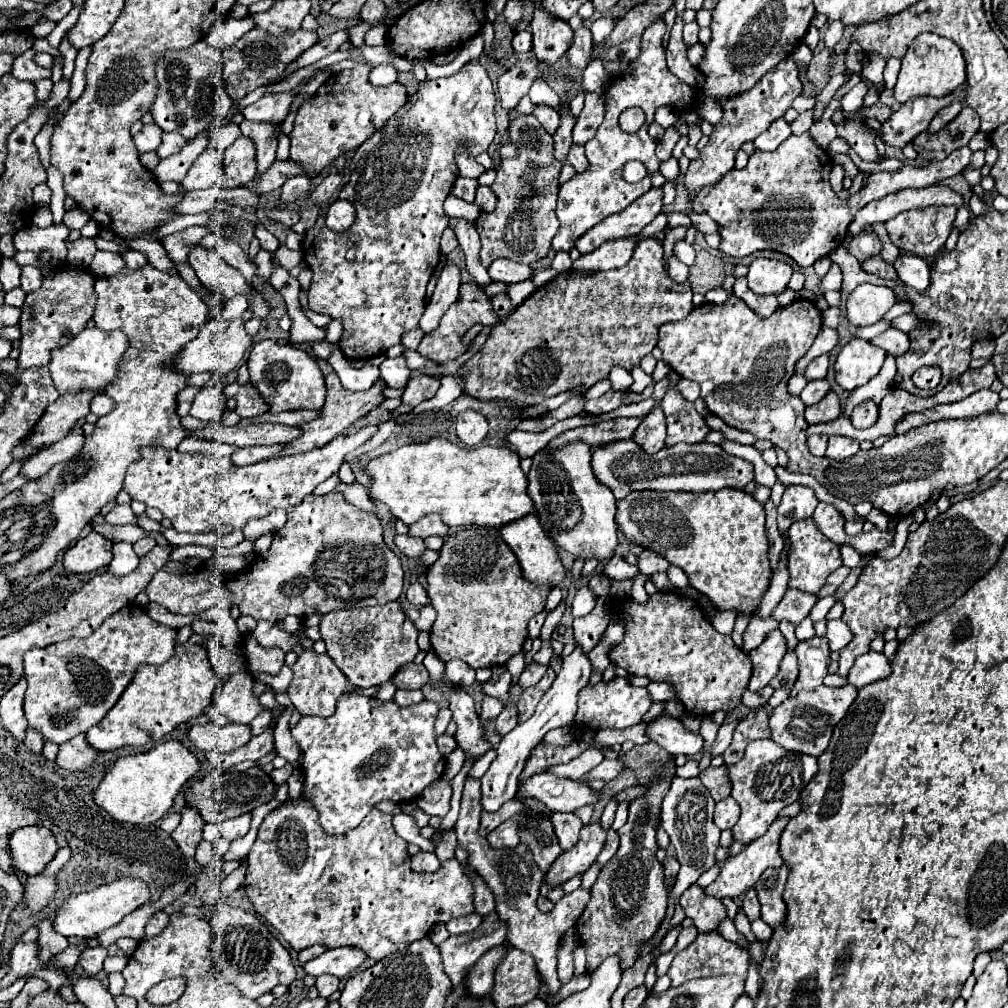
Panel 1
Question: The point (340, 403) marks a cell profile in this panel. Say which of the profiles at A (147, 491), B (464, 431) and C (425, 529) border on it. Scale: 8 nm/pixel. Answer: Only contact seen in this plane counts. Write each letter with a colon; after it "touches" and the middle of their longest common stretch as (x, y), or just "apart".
A: touches (310, 450)
B: apart
C: apart

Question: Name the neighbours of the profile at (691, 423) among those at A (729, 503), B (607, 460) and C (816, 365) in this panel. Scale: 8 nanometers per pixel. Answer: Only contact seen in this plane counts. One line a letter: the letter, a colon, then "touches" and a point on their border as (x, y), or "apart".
A: apart
B: touches (684, 442)
C: apart

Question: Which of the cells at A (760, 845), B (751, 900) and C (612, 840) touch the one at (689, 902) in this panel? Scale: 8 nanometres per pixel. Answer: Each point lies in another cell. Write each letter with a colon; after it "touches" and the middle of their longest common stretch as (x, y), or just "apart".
A: touches (711, 896)
B: apart
C: apart

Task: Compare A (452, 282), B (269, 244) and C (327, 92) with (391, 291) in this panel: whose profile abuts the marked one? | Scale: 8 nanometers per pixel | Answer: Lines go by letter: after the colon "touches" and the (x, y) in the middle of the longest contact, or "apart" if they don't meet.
A: touches (423, 312)
B: apart
C: touches (384, 126)

